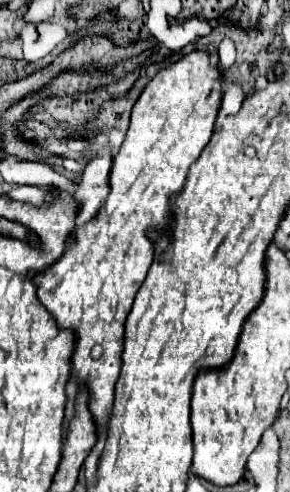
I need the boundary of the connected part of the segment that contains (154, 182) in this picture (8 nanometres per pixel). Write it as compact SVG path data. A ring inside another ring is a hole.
M197 49L183 55L177 63L161 69L139 95L133 111L127 137L113 157L113 167L109 173L109 195L95 219L77 227L75 245L69 247L57 263L45 269L37 279L37 295L45 309L55 317L59 327L69 327L77 331L77 343L73 353L73 367L77 371L79 383L87 383L91 403L89 409L97 421L99 433L105 429L111 415L115 379L119 377L121 353L123 353L123 327L131 311L131 303L139 287L143 285L147 271L153 263L153 243L145 235L147 229L167 227L171 223L169 215L169 195L179 193L185 185L187 171L191 163L201 155L203 147L213 135L215 119L221 109L223 89L221 89L221 71L209 61L209 51Z

